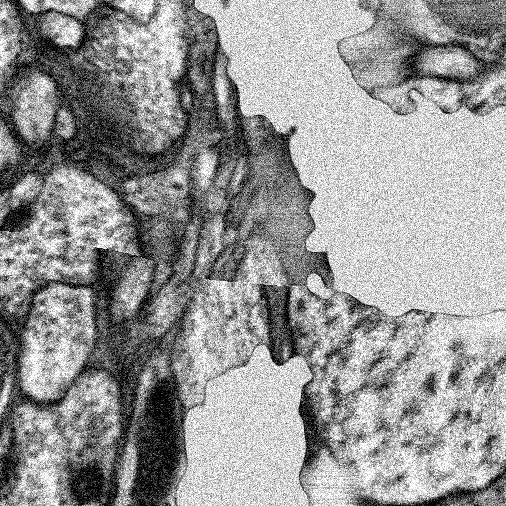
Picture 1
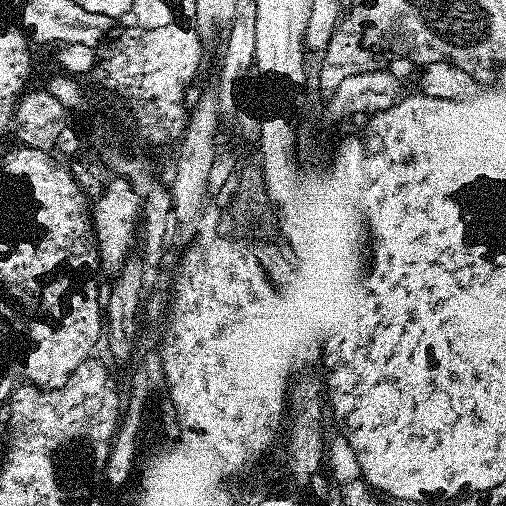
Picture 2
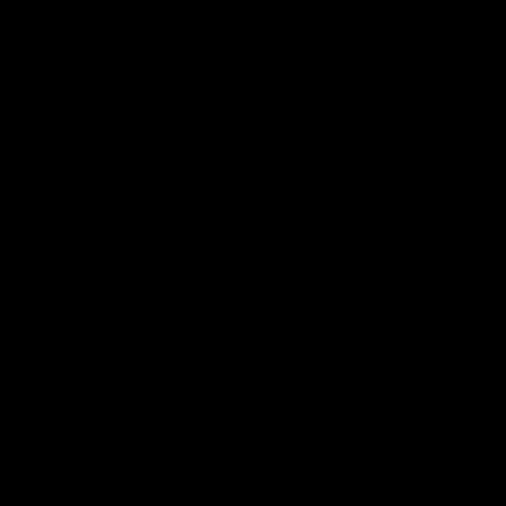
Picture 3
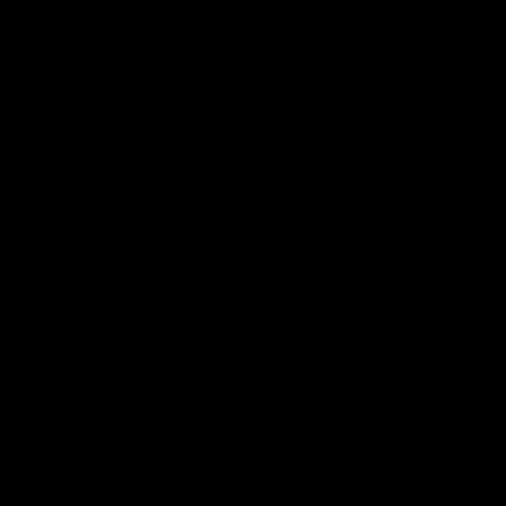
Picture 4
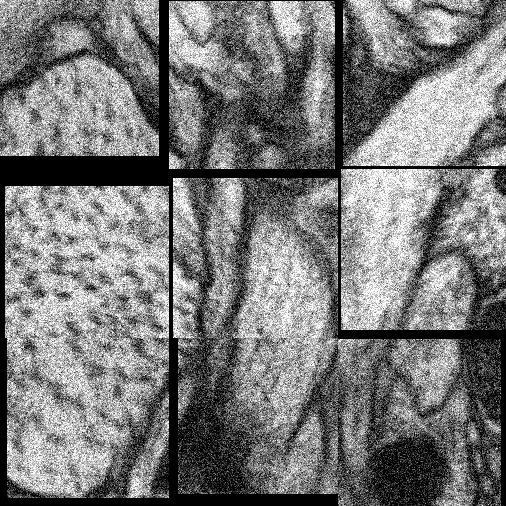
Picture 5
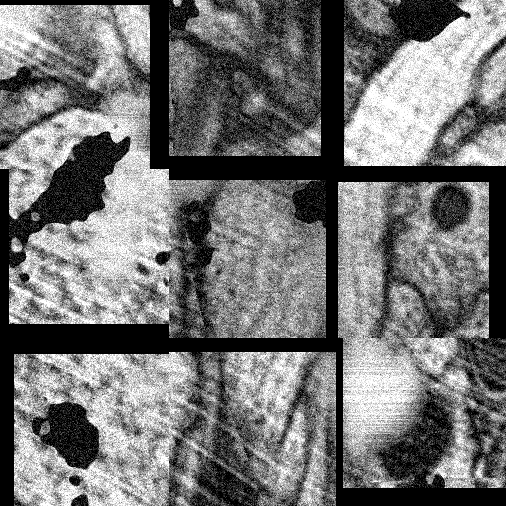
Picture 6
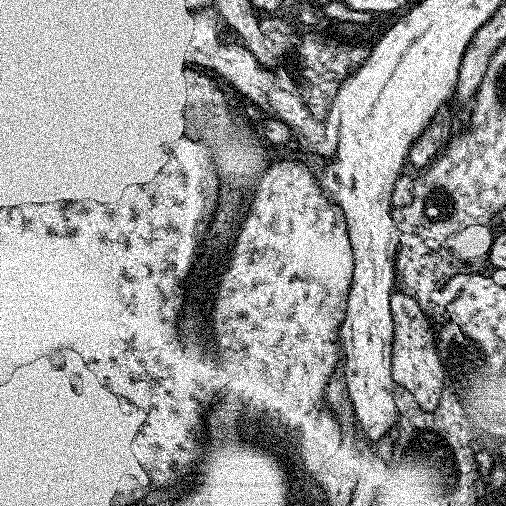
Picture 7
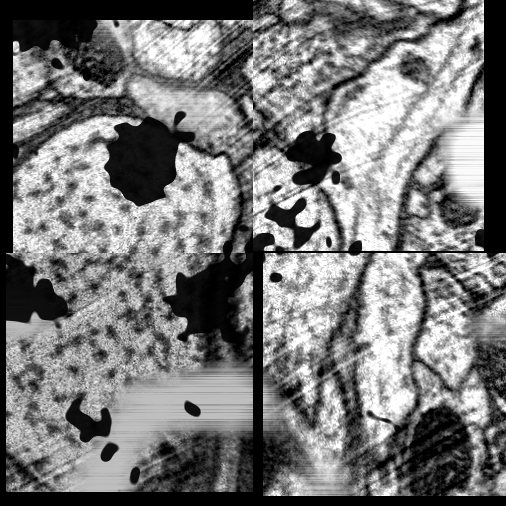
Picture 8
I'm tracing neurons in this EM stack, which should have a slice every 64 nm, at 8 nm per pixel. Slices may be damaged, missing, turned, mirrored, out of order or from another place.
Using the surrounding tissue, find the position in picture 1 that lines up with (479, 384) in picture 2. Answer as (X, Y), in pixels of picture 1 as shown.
(479, 387)

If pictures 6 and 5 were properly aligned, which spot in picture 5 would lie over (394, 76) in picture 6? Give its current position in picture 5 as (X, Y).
(418, 100)

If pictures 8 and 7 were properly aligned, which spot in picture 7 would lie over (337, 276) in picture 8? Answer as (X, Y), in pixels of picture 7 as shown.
(330, 312)

